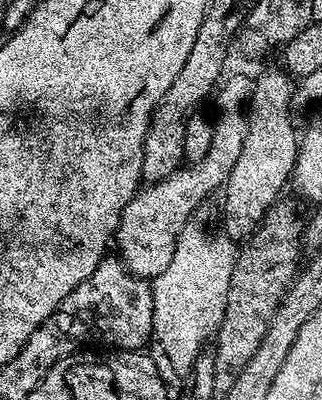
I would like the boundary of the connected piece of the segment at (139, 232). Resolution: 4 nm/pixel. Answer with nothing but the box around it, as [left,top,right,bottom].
[115,74,255,281]

